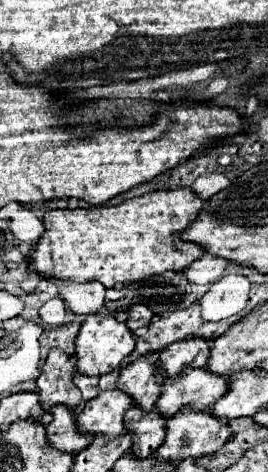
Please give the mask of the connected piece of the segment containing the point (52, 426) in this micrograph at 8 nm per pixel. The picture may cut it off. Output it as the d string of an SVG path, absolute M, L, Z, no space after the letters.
M52 406L50 408L52 422L46 426L46 438L50 446L76 454L92 444L90 436L78 436L78 430L74 426L74 414L66 406Z

